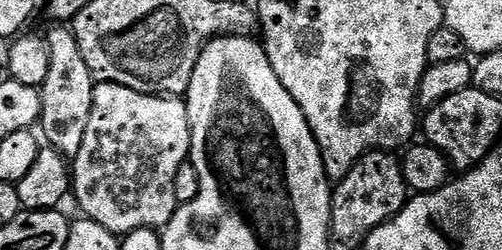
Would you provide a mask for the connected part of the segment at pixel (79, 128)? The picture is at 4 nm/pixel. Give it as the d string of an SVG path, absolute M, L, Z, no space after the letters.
M55 25L51 32L46 32L45 38L49 45L49 74L45 77L43 86L39 88L41 113L38 126L43 127L41 135L46 146L64 155L68 161L74 161L77 153L81 153L81 141L85 141L85 129L89 126L89 113L93 113L93 93L97 81L93 73L89 73L89 65L85 65L85 57L81 57L81 45L77 45L77 37L70 26Z

